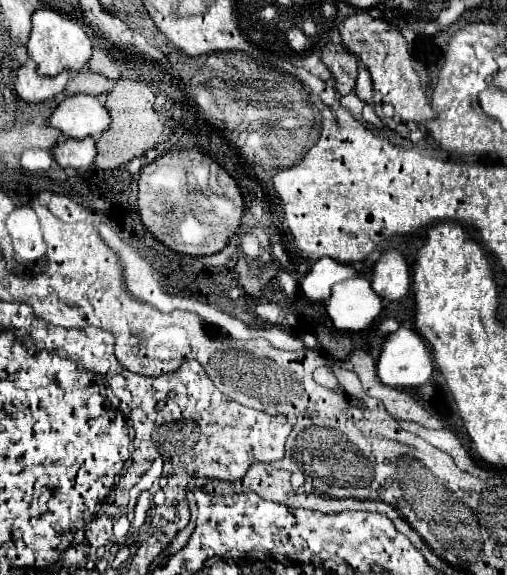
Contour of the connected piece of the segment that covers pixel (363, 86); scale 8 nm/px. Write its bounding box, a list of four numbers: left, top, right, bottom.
[355,63,373,103]

